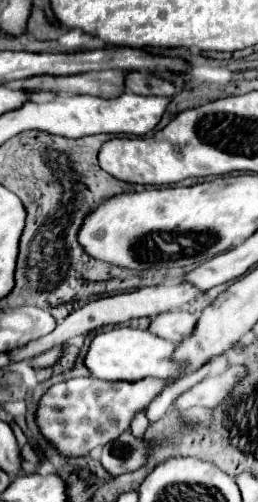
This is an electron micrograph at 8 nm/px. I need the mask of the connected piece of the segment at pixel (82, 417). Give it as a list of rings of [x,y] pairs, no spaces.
[[[78,377],[52,385],[40,399],[36,411],[36,425],[44,439],[62,457],[84,457],[96,447],[104,447],[120,433],[130,429],[136,413],[144,411],[166,387],[176,381],[104,381],[96,377]]]

